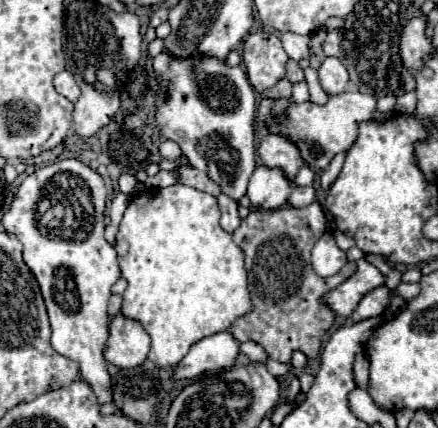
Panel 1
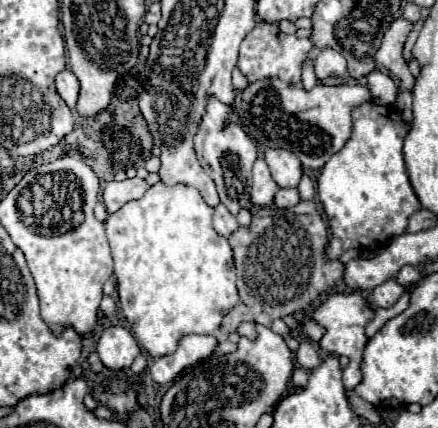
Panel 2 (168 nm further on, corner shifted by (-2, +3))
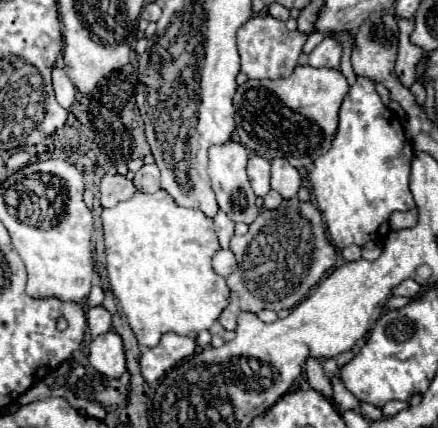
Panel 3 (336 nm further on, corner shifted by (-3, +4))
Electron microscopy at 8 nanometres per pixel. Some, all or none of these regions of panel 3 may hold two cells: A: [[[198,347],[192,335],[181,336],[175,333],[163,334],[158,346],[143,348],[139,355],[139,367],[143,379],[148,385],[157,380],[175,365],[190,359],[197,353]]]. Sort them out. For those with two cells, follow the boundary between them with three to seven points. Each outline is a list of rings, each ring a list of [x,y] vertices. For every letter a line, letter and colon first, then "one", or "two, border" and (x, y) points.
A: one

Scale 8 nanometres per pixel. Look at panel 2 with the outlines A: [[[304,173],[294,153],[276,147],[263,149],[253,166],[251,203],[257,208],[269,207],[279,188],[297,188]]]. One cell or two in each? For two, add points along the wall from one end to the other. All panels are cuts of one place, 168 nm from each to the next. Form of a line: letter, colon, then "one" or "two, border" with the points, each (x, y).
A: two, border (260, 156), (265, 160), (273, 181), (279, 187)

